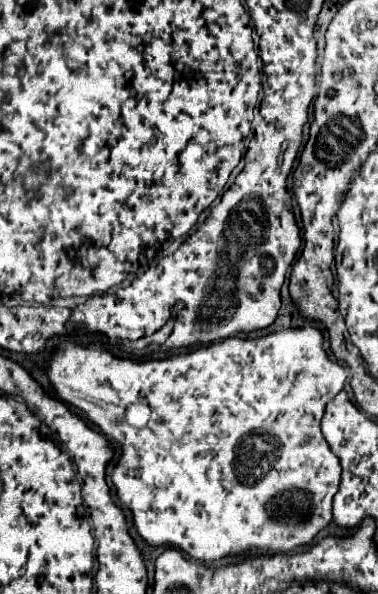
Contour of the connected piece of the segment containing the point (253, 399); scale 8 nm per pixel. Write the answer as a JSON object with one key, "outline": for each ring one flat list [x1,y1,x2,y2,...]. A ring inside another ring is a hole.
{"outline":[[288,328,288,330,270,332,270,334,260,336,260,338,238,338,238,336,230,336,230,338,224,338,224,340,220,340,220,342,212,342,212,344,206,344,206,346,196,348,196,350,192,350,192,352,186,352,186,354,168,356,168,358,164,358,164,360,126,360,126,358,116,358,114,354,110,354,110,352,104,348,102,342,90,342,88,346,82,346,82,344,78,344,76,340,62,340,62,342,58,342,56,350,54,350,54,352,50,354,50,358,46,360,44,370,46,370,46,376,48,376,48,380,50,380,50,384,52,384,52,388,54,388,54,392,56,392,56,396,58,396,62,402,68,402,70,406,82,410,82,412,88,416,90,422,94,422,94,408,92,408,92,404,94,404,94,402,100,404,100,408,96,410,96,422,94,422,94,424,102,430,104,436,108,436,112,442,116,442,116,444,120,446,120,450,122,450,120,460,116,462,116,466,114,466,114,470,112,470,112,482,114,482,114,486,116,486,116,494,118,494,120,502,124,502,124,504,130,508,132,520,134,520,134,526,136,526,138,534,140,534,150,546,154,546,154,548,178,548,178,550,182,550,186,556,190,556,190,558,194,558,194,560,200,560,200,562,204,562,204,564,212,564,212,562,216,562,216,560,222,560,222,558,228,558,228,556,238,556,238,554,242,554,242,552,246,552,246,550,252,550,252,548,260,548,260,550,264,550,264,552,292,552,292,550,296,550,296,548,300,548,300,546,308,546,308,544,316,538,316,534,318,534,320,530,324,530,324,528,332,522,332,498,334,498,334,494,338,492,338,484,340,484,340,462,336,460,336,454,330,450,328,442,324,440,324,436,322,436,322,432,320,432,320,420,322,420,322,414,324,414,326,404,328,404,338,392,344,390,344,384,346,384,346,370,344,370,340,364,334,364,334,362,328,358,328,354,326,354,326,350,324,350,322,344,324,344,324,336,322,336,322,330,318,330,318,328],[134,402,148,404,150,410,152,410,152,416,150,416,150,420,148,420,148,424,146,424,144,428,134,428,134,426,130,426,130,424,126,422,126,408,128,408,128,404,134,404]]}

